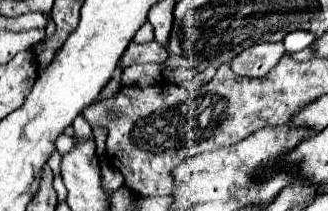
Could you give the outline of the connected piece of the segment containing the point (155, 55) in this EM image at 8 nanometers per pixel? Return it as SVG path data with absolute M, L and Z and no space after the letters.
M132 42L128 46L128 52L124 52L124 56L120 58L120 68L132 64L132 62L164 62L168 58L168 52L158 44L158 42L144 42L144 44L136 44Z

